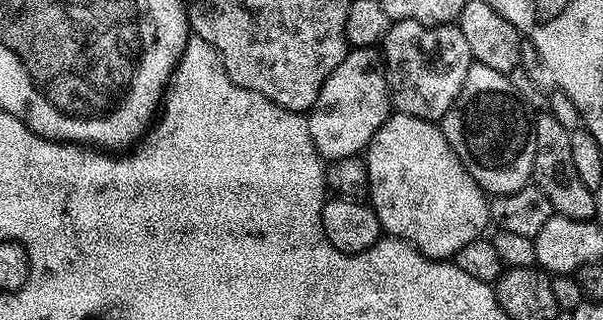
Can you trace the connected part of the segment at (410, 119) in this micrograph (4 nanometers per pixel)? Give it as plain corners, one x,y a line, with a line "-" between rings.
390,113
370,140
364,159
369,169
368,201
386,235
417,247
428,258
449,260
457,255
463,244
471,244
471,240
486,233
485,225
488,227
491,222
486,191
469,175
459,156
455,156
438,123
410,114

